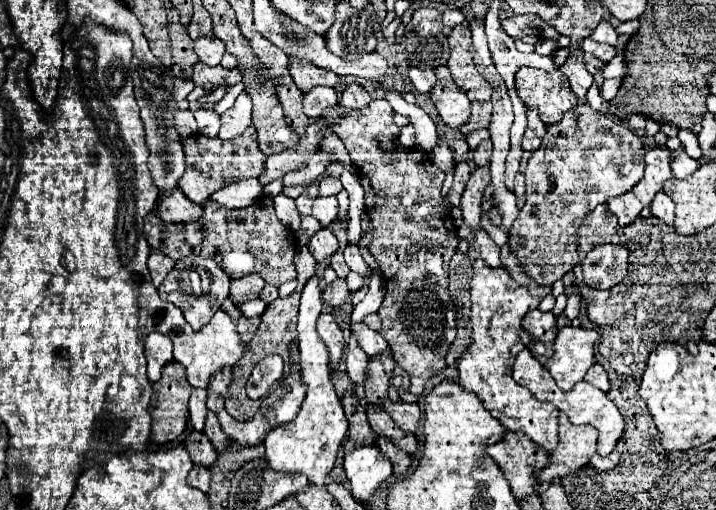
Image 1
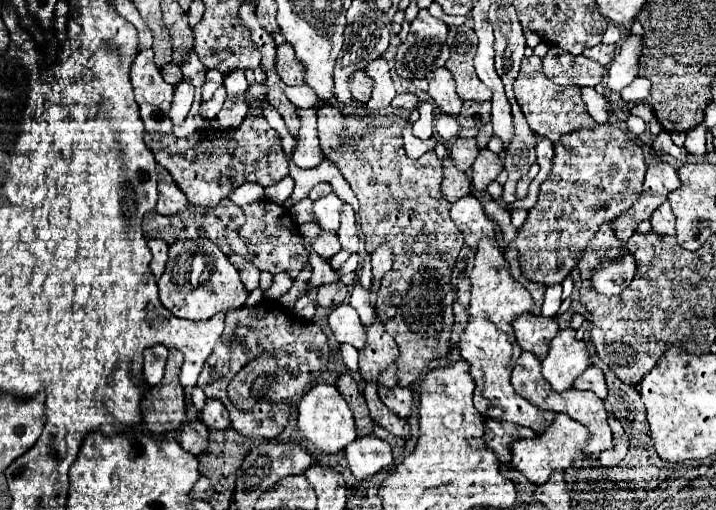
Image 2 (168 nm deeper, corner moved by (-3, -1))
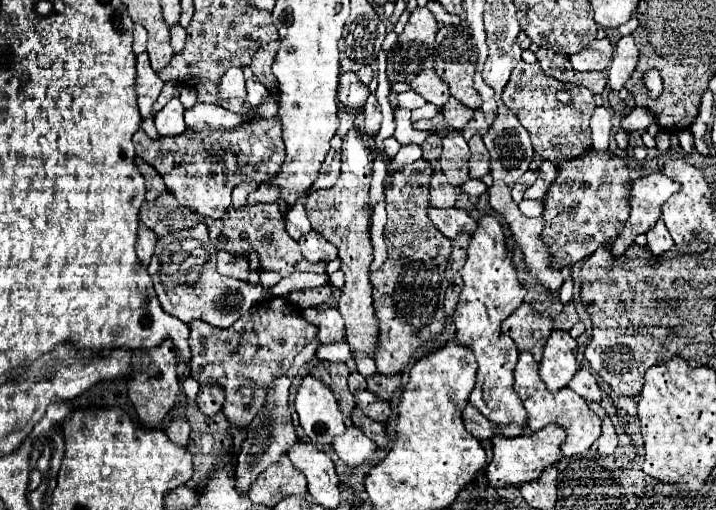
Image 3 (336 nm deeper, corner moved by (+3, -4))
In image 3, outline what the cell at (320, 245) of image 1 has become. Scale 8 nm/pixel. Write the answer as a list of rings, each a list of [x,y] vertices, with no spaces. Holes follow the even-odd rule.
[[[307,232],[299,238],[299,246],[301,246],[301,252],[307,260],[311,262],[329,262],[329,260],[335,260],[337,258],[337,248],[327,242],[323,236],[317,236],[317,232]]]

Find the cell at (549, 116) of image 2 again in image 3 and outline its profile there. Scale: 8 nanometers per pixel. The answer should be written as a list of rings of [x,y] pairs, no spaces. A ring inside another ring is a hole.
[[[523,60],[513,68],[511,80],[507,82],[503,90],[503,102],[519,116],[519,122],[527,128],[533,150],[553,164],[571,160],[573,156],[581,156],[581,152],[591,148],[591,130],[589,130],[589,118],[595,108],[593,92],[589,88],[573,86],[573,84],[561,84],[555,78],[549,78],[541,72],[539,64],[525,64]],[[559,90],[571,92],[571,102],[563,104],[557,100]]]

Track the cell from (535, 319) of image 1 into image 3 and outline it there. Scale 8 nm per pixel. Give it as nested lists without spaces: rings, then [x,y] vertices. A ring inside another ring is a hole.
[[[521,304],[509,318],[503,320],[501,330],[513,338],[519,352],[529,352],[539,362],[543,346],[553,330],[553,320],[535,314],[529,304]]]

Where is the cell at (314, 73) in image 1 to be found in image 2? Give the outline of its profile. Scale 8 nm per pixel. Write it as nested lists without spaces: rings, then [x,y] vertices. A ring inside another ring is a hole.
[[[281,43],[277,45],[275,55],[275,71],[285,85],[305,85],[303,81],[303,65],[295,59],[295,51],[291,45]]]

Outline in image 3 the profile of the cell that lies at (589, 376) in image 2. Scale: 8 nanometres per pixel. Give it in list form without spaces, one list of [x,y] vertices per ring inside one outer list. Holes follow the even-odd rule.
[[[579,368],[577,374],[573,376],[573,380],[569,382],[569,388],[573,392],[577,392],[581,398],[585,398],[587,402],[601,402],[601,390],[599,384],[595,380],[595,376],[587,370],[587,368]]]

